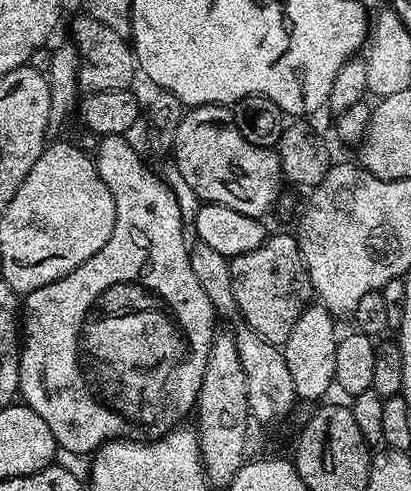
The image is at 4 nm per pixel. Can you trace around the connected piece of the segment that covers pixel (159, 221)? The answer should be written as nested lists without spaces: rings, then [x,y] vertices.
[[[124,135],[104,136],[98,141],[99,149],[93,152],[95,169],[101,174],[109,194],[115,199],[115,225],[113,234],[93,258],[81,262],[65,278],[49,282],[37,290],[26,293],[21,300],[21,347],[19,350],[19,390],[22,403],[41,414],[42,420],[53,430],[53,438],[59,448],[84,454],[93,454],[109,440],[142,440],[144,442],[163,436],[172,428],[184,423],[187,415],[195,412],[195,403],[201,390],[201,378],[205,378],[205,362],[209,362],[209,350],[217,331],[215,307],[209,302],[205,290],[197,283],[193,275],[193,266],[189,266],[187,253],[189,240],[183,237],[183,212],[179,209],[179,200],[175,192],[142,160],[143,156],[133,149]]]

